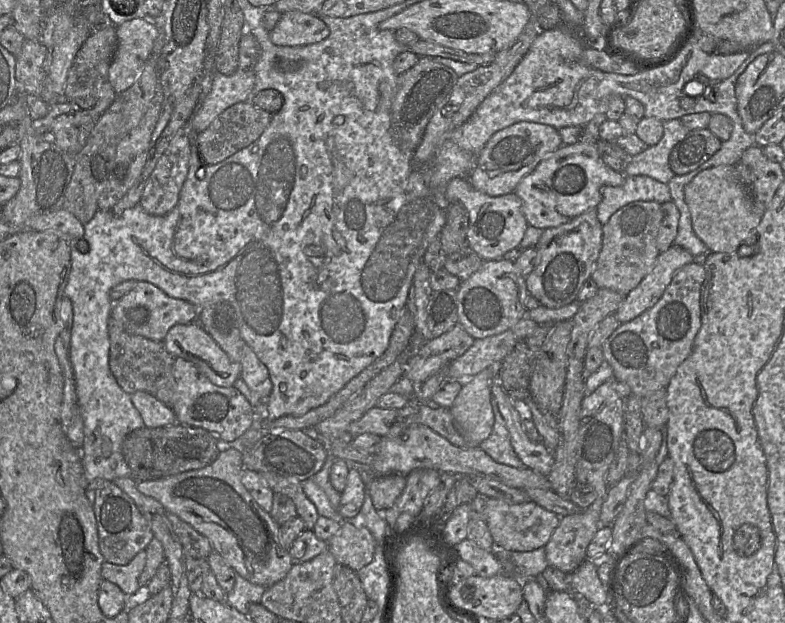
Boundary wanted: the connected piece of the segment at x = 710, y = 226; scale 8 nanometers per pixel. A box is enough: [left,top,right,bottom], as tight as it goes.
[685,165,766,252]

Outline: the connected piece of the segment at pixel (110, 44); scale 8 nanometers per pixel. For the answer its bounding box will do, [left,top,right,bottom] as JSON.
[64,25,117,119]

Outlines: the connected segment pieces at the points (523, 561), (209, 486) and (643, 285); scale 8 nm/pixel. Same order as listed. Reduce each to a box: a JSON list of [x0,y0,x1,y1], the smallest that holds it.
[[491,543,548,580],[137,447,294,588],[615,244,694,324]]

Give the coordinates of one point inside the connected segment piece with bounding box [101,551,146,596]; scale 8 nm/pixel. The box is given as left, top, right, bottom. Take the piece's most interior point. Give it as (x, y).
(126, 577)

